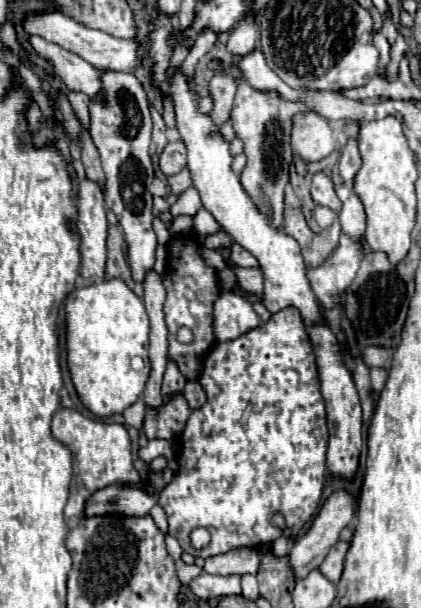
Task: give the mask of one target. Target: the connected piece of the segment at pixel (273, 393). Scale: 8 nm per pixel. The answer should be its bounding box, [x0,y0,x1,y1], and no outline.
[159,309,329,559]

